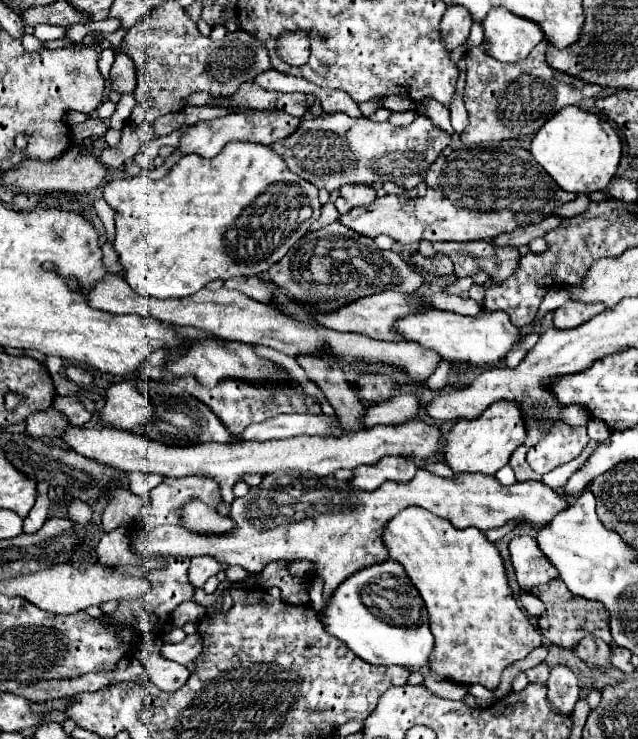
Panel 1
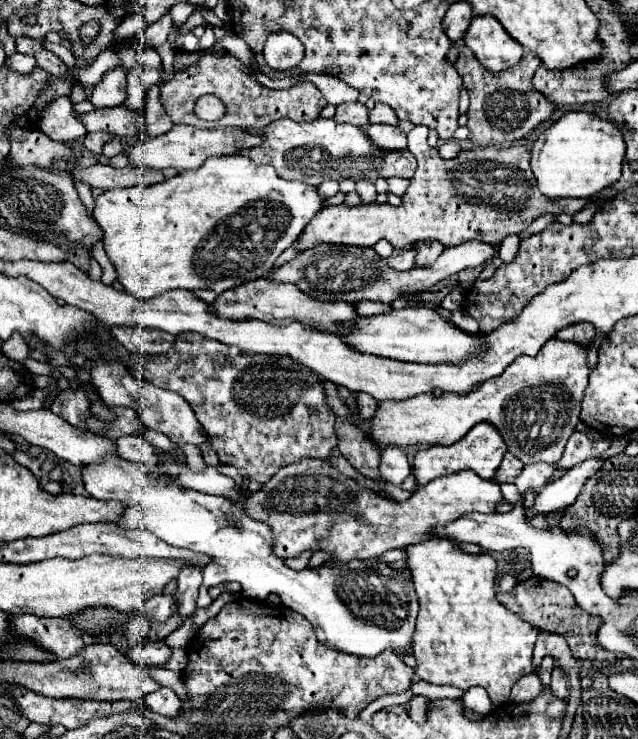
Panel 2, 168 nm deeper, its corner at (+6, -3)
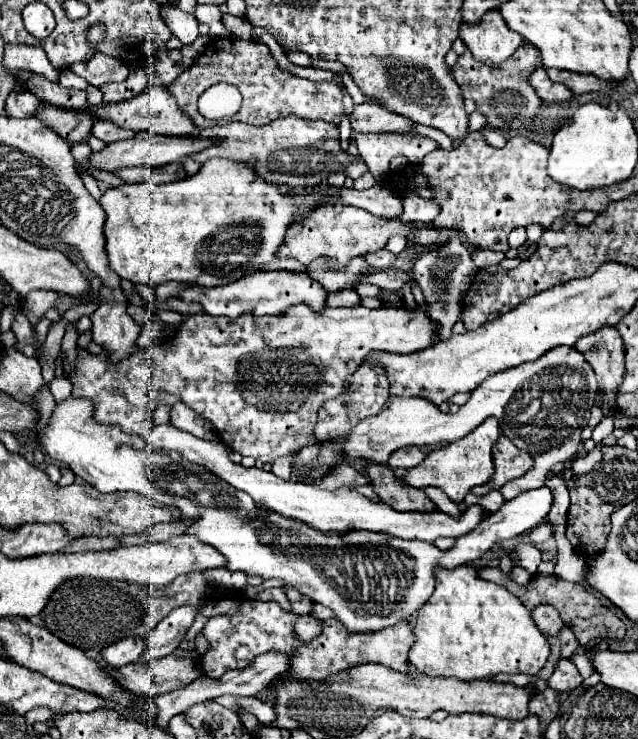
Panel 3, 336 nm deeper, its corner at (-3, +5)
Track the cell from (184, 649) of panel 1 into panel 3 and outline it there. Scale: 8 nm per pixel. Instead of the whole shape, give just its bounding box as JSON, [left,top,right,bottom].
[99,637,145,667]

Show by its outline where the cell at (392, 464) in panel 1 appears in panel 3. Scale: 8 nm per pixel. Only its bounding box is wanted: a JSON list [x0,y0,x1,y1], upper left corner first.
[389,447,425,469]

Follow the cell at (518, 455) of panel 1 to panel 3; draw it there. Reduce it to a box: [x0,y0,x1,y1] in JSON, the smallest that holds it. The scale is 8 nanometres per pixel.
[471,437,533,495]

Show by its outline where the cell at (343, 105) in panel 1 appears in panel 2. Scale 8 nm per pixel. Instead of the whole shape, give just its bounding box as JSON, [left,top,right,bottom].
[336,103,368,127]

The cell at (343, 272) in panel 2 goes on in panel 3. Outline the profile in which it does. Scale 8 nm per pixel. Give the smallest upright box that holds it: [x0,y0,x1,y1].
[305,257,367,293]

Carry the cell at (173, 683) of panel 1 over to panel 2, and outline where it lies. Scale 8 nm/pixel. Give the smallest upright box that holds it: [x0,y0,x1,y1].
[144,687,182,717]

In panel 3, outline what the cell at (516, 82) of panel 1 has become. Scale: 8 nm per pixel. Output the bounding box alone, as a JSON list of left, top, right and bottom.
[451,43,541,131]

